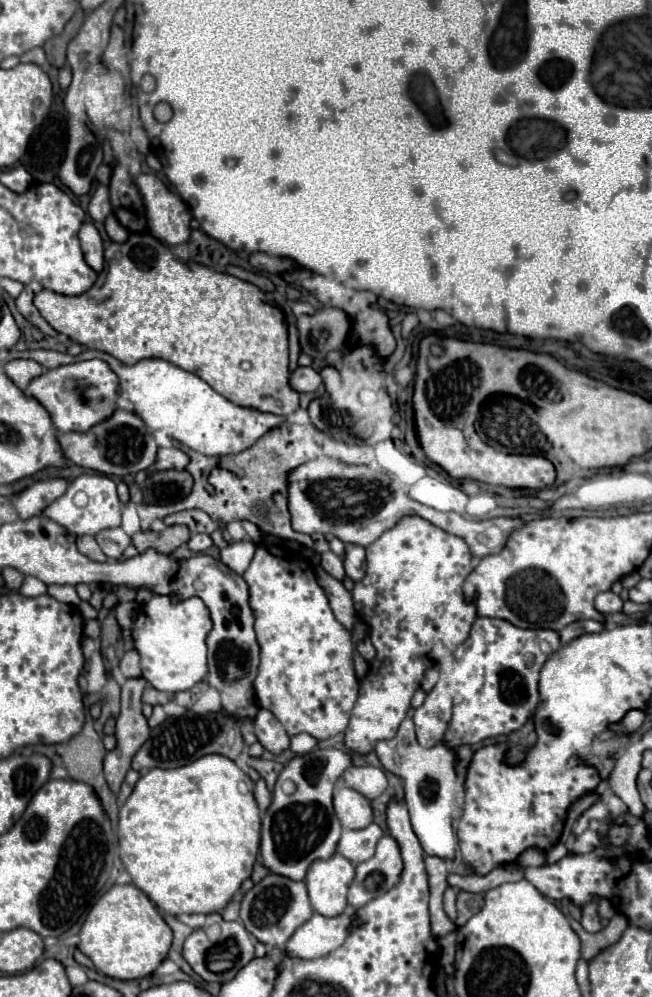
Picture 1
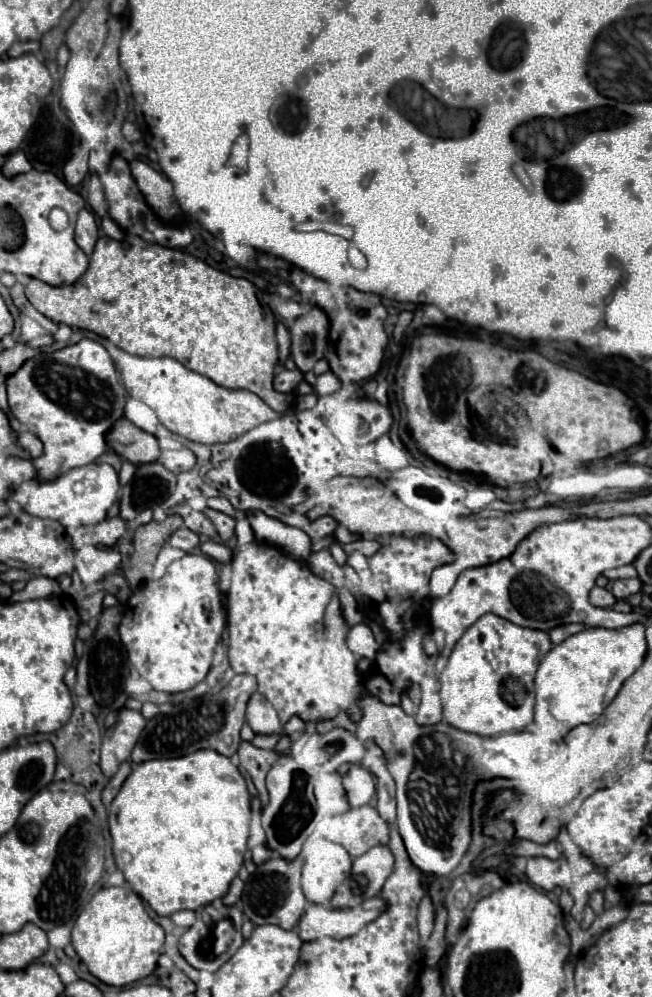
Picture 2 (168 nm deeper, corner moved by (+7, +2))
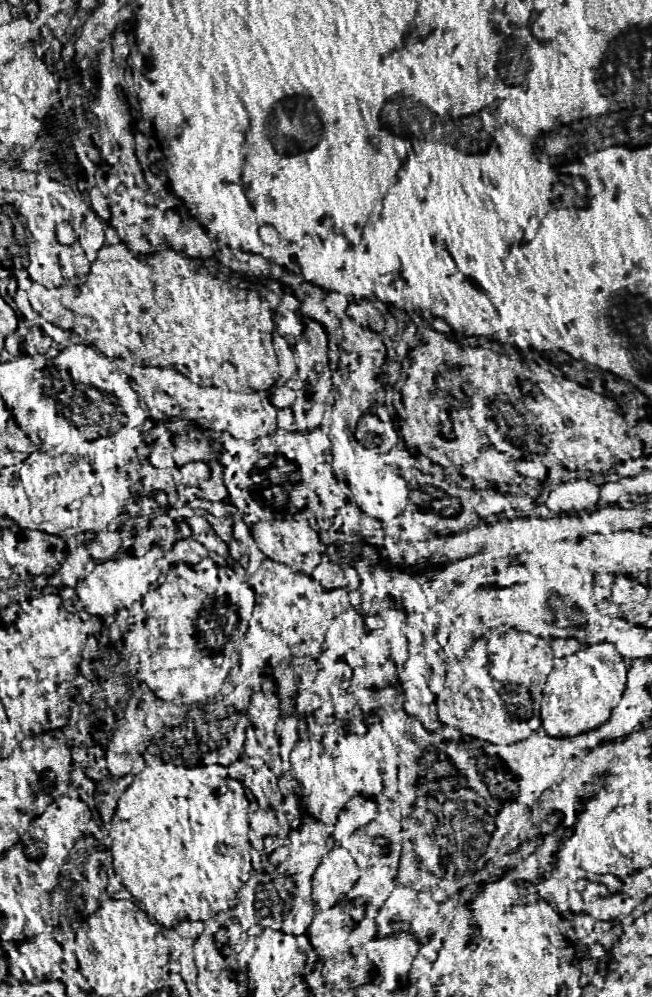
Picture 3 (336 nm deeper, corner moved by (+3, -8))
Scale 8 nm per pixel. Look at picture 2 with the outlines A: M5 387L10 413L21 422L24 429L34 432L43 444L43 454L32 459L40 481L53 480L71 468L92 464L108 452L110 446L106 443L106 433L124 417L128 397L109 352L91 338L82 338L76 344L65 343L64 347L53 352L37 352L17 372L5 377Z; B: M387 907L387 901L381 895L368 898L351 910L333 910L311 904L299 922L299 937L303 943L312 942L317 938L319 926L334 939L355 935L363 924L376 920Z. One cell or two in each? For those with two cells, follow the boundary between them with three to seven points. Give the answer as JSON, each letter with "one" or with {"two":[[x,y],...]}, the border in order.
{"A":"one","B":"one"}

